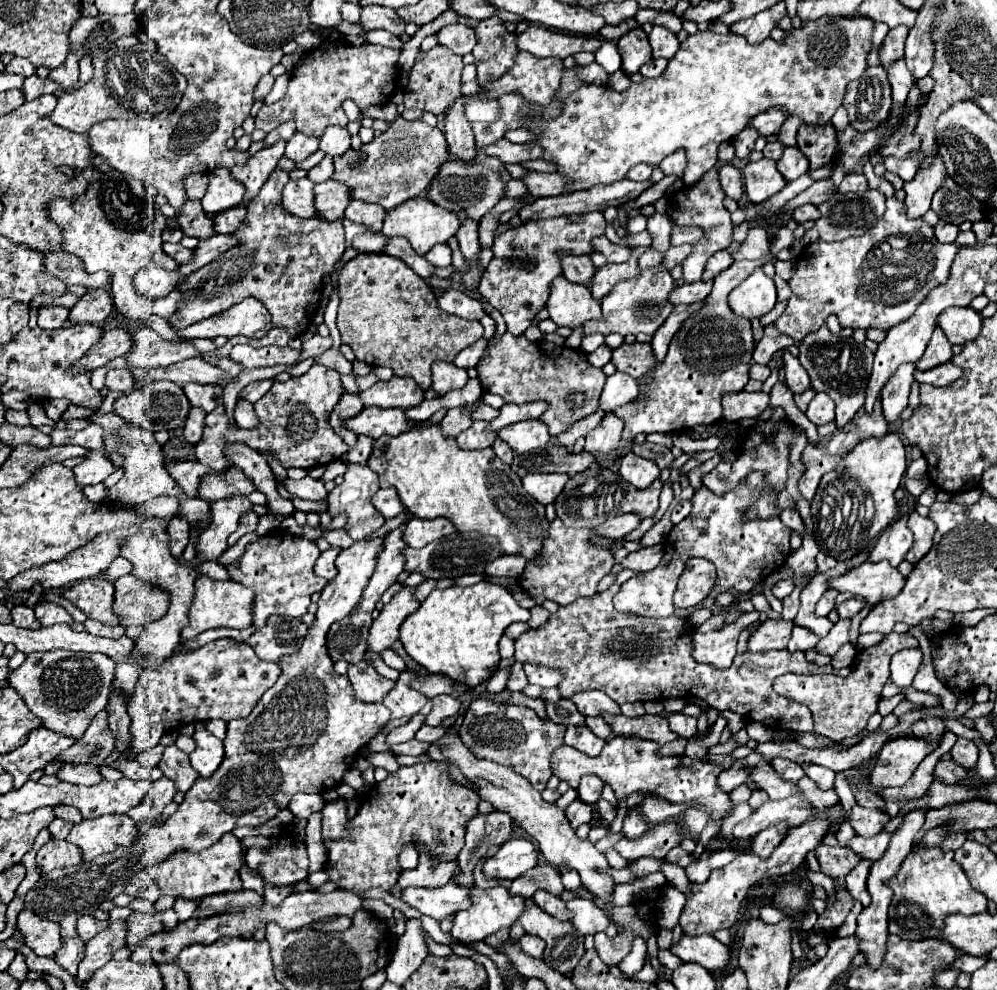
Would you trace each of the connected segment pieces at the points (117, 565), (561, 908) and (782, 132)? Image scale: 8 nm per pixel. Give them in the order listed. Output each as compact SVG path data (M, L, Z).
M117 557L117 559L109 565L109 569L103 573L103 577L109 579L109 581L117 581L119 577L123 577L123 575L129 573L129 571L131 571L131 563L129 563L127 559L123 559L123 557Z
M537 891L537 893L533 895L533 901L535 901L543 911L547 911L551 917L555 917L555 919L559 919L559 921L563 921L563 923L567 923L567 921L573 919L573 913L567 911L565 901L561 901L559 897L555 897L555 895L547 893L547 891Z
M787 119L781 129L777 131L777 139L783 143L783 145L789 145L793 147L795 145L795 135L797 135L797 129L801 127L799 119Z

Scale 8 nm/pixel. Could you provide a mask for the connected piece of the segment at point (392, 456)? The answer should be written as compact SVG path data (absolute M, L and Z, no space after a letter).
M417 423L409 431L397 437L381 437L373 443L373 451L369 457L369 467L379 475L381 487L397 487L399 497L407 511L421 519L447 517L455 523L457 531L467 533L475 531L481 535L493 535L499 539L503 551L507 555L523 555L525 559L533 559L541 547L543 539L549 531L549 521L545 519L545 507L535 503L535 499L523 489L521 477L503 463L491 447L483 451L463 451L459 449L455 437L443 437L439 423L425 425Z

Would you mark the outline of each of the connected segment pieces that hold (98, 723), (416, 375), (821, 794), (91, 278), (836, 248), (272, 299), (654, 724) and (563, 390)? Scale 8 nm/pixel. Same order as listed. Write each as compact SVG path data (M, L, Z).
M101 711L93 717L91 725L83 733L83 737L69 749L61 751L55 761L59 763L91 763L95 767L103 765L103 761L113 751L113 735L107 725L107 713Z
M361 253L339 273L339 313L337 313L337 327L341 331L343 343L347 343L359 361L367 365L383 365L393 369L395 375L413 377L419 387L431 387L431 363L433 361L453 361L455 355L475 343L483 335L483 325L479 321L465 321L457 315L451 315L439 309L435 301L433 289L401 259L385 255L385 253Z
M807 776L797 783L797 787L799 787L797 795L787 797L783 801L765 801L747 819L737 823L733 827L735 839L751 839L763 827L769 827L781 821L787 821L789 825L799 825L811 819L813 813L839 805L839 795L833 789L821 791L819 787L815 787L811 779L807 779Z
M57 251L57 253L49 253L45 255L45 267L51 275L55 275L57 279L61 279L65 285L83 285L87 289L105 289L111 283L111 275L107 271L99 271L99 273L87 273L81 259L65 253L65 251Z
M867 160L863 165L863 173L871 181L871 189L879 189L887 197L887 211L883 219L867 231L863 237L851 237L843 241L815 241L809 243L801 255L797 257L797 269L795 275L789 279L789 287L793 291L787 309L783 315L775 321L775 327L779 333L793 337L795 341L803 339L805 335L817 331L829 315L837 315L841 327L851 327L851 329L881 329L889 331L893 325L899 325L901 321L909 319L917 305L927 297L927 293L945 283L949 279L949 267L959 251L957 245L943 245L935 239L933 227L927 225L921 219L907 219L905 217L905 203L895 199L895 189L885 177L877 177L873 173L873 165Z
M277 167L271 173L267 183L261 187L259 195L251 199L251 203L247 205L247 217L243 219L243 223L237 227L235 233L231 233L233 237L239 239L239 243L231 251L219 255L219 259L191 273L181 283L179 289L185 293L187 299L183 299L179 303L179 309L169 317L171 329L179 331L205 317L217 315L223 309L233 307L245 297L255 297L265 305L265 309L271 313L273 323L267 337L263 339L233 337L218 349L217 354L207 353L203 356L206 362L223 370L223 378L233 379L242 371L239 363L228 357L233 345L247 343L253 347L263 345L285 347L289 339L301 337L309 329L319 309L323 277L333 271L335 263L341 259L345 251L343 223L327 223L321 219L299 219L287 215L281 209L279 199L287 181L289 173L283 171L281 167Z
M603 715L603 719L613 727L613 733L617 735L633 735L639 739L655 741L657 745L671 743L679 737L669 729L667 717L661 715L643 715L635 719L629 719L625 715Z
M505 331L501 337L495 337L487 355L477 363L477 371L479 371L481 387L489 393L501 395L507 403L521 405L521 403L531 403L531 401L547 401L549 411L543 413L541 421L549 427L551 435L559 435L559 433L563 433L563 429L567 429L577 419L591 415L591 411L595 411L595 407L599 407L599 395L605 385L605 373L597 367L591 367L581 349L569 349L565 345L559 347L549 341L533 343L533 341L527 341L525 335L511 335L509 331Z

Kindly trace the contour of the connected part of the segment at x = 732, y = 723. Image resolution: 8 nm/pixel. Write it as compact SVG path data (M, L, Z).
M729 710L720 711L719 716L726 718L727 720L727 727L732 732L732 735L735 735L739 730L746 727L747 719L745 717L734 713Z

